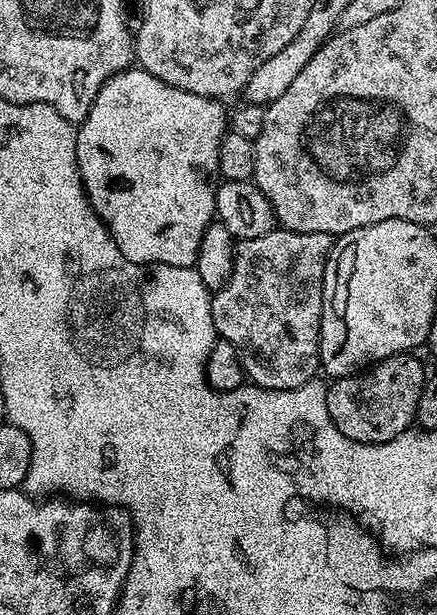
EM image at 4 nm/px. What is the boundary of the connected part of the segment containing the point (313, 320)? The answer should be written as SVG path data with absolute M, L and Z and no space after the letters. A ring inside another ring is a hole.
M281 227L274 228L268 235L260 235L260 239L244 239L235 244L232 279L228 279L225 289L217 290L210 298L212 323L215 334L221 340L232 343L232 347L236 347L236 351L240 355L243 374L248 378L249 384L259 385L265 389L295 389L304 383L315 380L320 369L318 344L320 343L320 319L322 318L322 280L326 270L326 261L330 258L331 248L332 237L329 233L301 233Z

